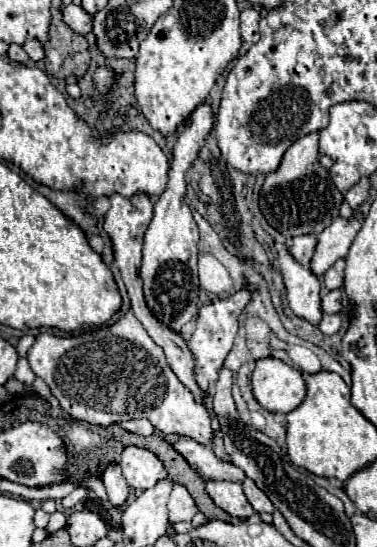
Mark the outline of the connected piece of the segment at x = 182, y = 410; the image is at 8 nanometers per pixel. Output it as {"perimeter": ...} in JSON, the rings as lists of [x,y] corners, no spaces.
{"perimeter":[[[133,312],[121,316],[121,320],[113,326],[99,328],[97,334],[85,332],[81,336],[67,338],[43,332],[35,338],[35,344],[29,348],[27,360],[31,370],[45,380],[53,396],[61,402],[61,408],[77,420],[85,420],[97,426],[111,426],[111,424],[121,424],[125,420],[145,418],[163,434],[187,436],[201,444],[209,444],[213,438],[211,418],[205,406],[197,404],[193,400],[193,394],[177,380],[175,372],[169,368],[165,360],[163,348],[151,340],[151,336],[145,332],[143,324],[133,316]]]}

